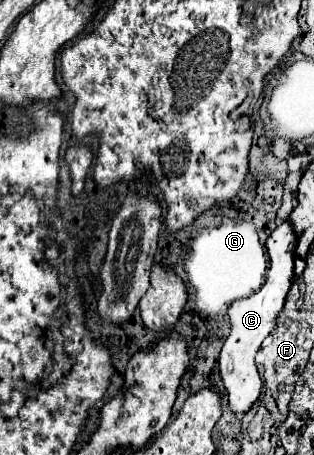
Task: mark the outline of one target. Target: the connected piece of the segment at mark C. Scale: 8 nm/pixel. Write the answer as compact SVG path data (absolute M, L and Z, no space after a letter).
M284 221L280 227L274 229L274 233L268 237L266 241L266 249L270 255L270 265L266 271L266 281L260 287L260 291L256 291L256 295L250 295L246 299L238 299L236 303L232 303L232 307L228 309L228 317L230 317L230 333L222 345L220 351L220 377L222 383L228 391L228 401L230 401L230 409L234 411L234 415L240 419L254 401L258 401L260 393L262 393L262 379L258 375L256 369L256 361L254 355L260 349L262 341L272 333L272 329L276 327L276 317L282 311L286 293L294 281L292 275L292 267L294 267L294 249L296 249L296 233L290 225L290 221Z

